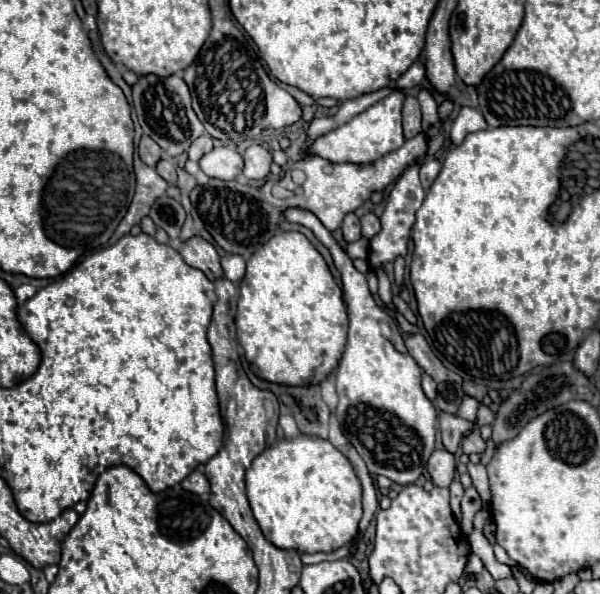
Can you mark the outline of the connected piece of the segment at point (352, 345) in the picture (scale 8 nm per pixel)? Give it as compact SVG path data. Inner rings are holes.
M291 208L285 212L285 220L309 228L331 250L335 266L341 272L349 310L349 338L335 376L339 396L335 408L337 422L345 438L365 460L371 474L383 474L405 486L413 484L423 476L427 460L435 450L437 410L421 390L423 372L413 358L407 358L407 346L395 320L385 308L377 306L367 288L365 276L355 270L345 250L337 246L331 232L317 220L317 216L307 210Z

